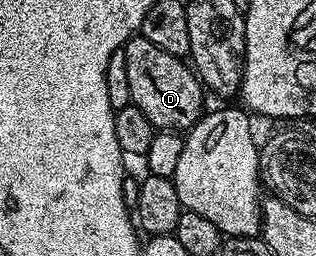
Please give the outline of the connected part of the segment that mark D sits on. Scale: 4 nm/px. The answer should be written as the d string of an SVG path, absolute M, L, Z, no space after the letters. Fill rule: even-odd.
M141 35L128 38L122 52L125 55L131 102L144 112L156 130L183 133L200 120L205 111L205 89L194 70L182 58L157 47Z

